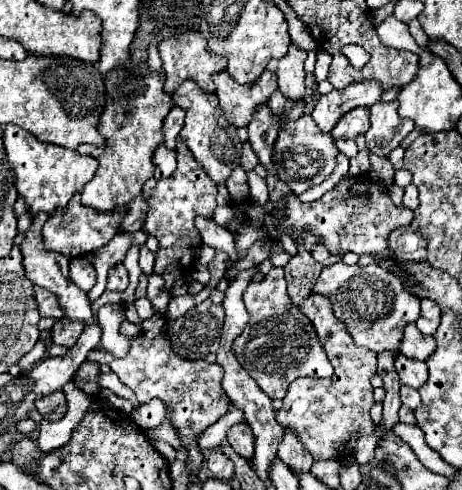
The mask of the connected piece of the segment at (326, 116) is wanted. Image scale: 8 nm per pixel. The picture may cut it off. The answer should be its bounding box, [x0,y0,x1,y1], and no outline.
[312,79,384,133]

